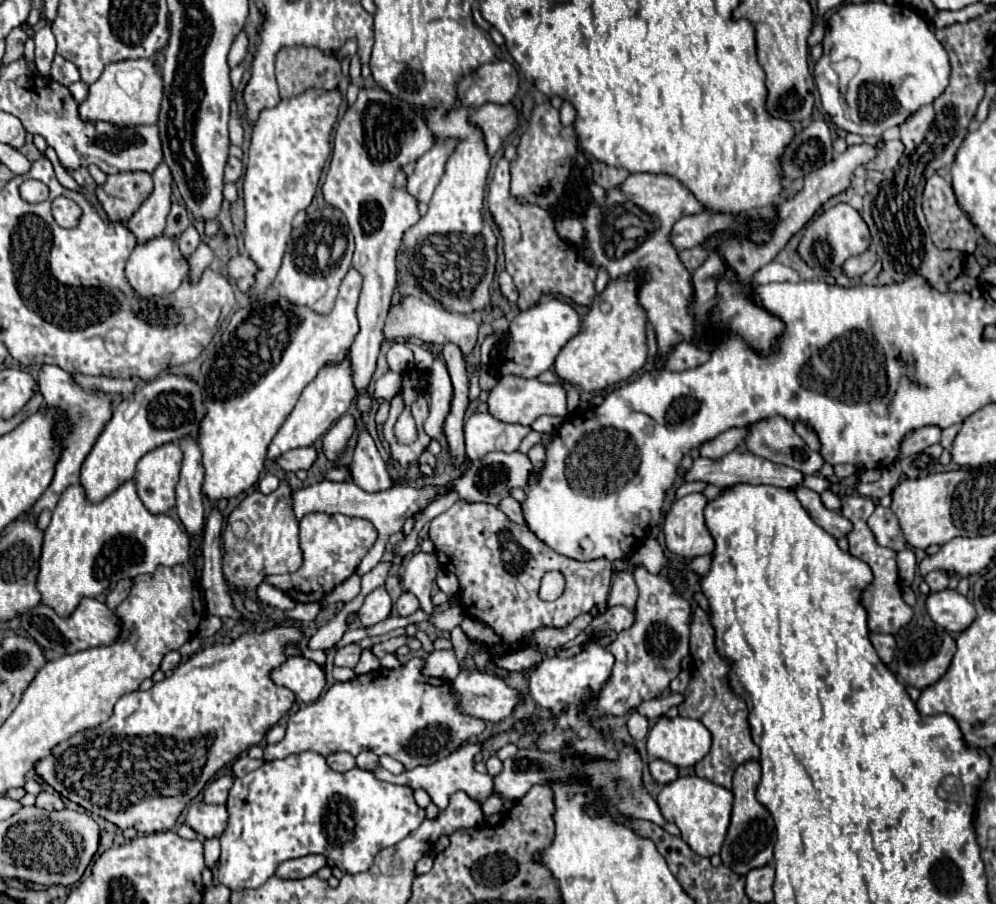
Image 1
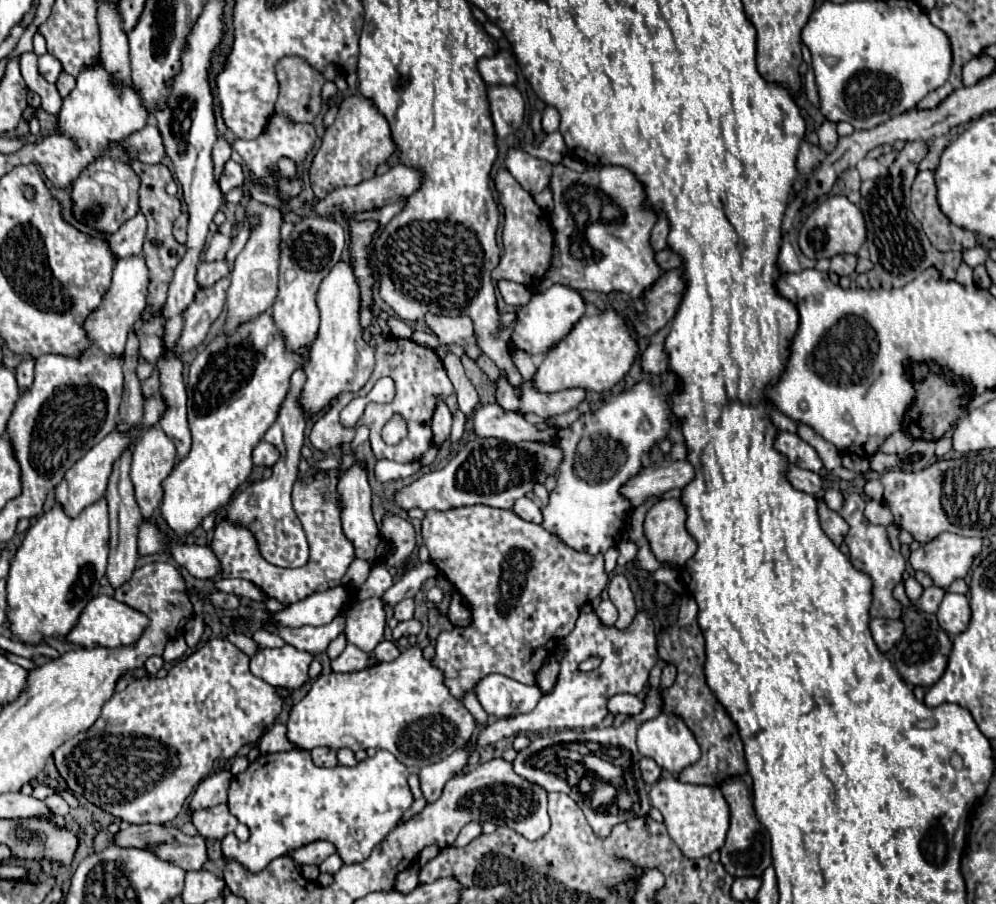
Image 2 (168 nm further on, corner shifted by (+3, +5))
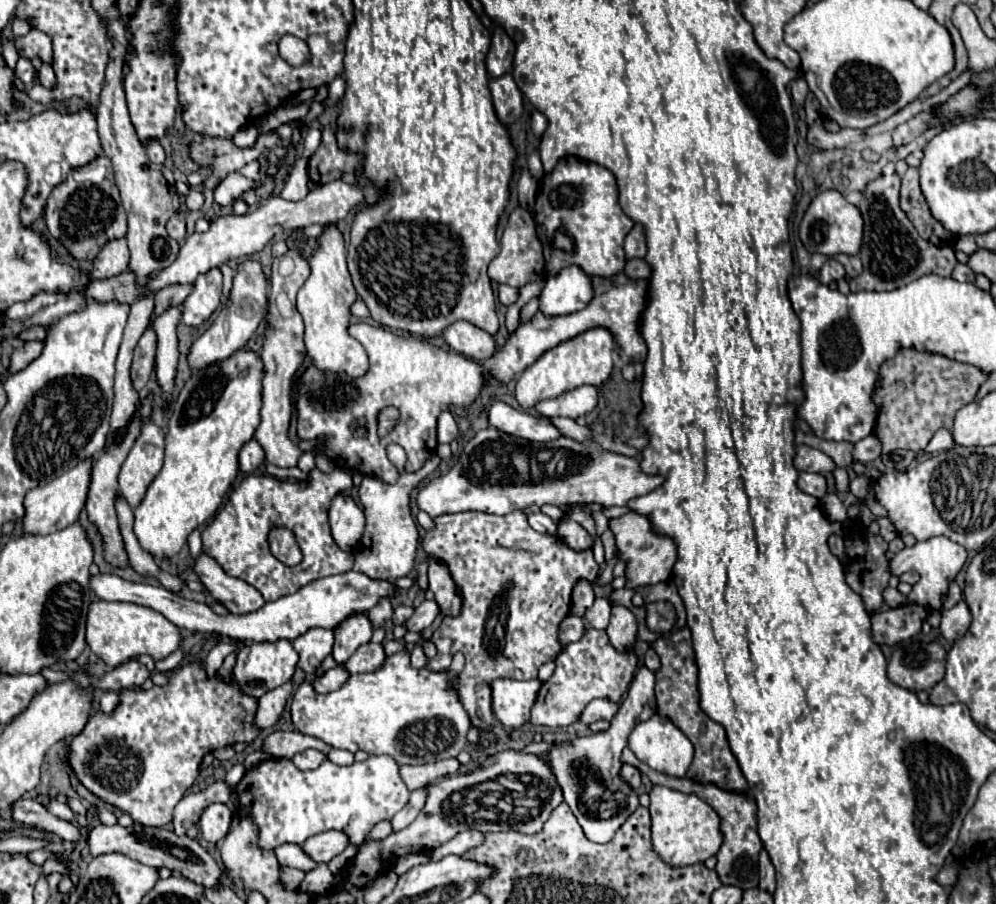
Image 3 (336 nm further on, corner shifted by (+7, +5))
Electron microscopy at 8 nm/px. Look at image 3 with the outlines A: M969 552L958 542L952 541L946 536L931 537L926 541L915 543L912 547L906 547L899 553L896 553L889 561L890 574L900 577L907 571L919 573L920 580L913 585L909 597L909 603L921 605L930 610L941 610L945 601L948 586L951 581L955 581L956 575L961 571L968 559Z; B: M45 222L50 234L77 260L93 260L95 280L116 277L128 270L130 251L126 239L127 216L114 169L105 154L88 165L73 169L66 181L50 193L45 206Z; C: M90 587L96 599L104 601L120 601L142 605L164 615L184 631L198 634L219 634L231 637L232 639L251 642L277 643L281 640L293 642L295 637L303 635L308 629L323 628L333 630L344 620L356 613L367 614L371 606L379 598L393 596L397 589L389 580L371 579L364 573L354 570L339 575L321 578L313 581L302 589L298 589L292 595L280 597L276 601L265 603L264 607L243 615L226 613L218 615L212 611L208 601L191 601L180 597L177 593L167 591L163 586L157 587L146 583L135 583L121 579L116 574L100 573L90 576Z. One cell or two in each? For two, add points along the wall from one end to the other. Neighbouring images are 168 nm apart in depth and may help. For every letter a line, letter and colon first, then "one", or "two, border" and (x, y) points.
A: one
B: two, border (125, 236), (111, 238), (99, 250), (93, 260)
C: one

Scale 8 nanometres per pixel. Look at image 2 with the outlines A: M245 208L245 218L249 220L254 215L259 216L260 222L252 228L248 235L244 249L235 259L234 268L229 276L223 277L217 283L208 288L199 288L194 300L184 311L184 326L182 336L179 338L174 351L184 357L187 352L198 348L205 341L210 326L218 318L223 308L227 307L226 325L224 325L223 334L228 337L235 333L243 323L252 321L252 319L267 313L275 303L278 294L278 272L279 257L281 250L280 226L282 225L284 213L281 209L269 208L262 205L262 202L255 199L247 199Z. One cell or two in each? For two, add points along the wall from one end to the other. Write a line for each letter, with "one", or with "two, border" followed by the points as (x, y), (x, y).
A: two, border (229, 275), (230, 281), (225, 290), (224, 304), (226, 306)

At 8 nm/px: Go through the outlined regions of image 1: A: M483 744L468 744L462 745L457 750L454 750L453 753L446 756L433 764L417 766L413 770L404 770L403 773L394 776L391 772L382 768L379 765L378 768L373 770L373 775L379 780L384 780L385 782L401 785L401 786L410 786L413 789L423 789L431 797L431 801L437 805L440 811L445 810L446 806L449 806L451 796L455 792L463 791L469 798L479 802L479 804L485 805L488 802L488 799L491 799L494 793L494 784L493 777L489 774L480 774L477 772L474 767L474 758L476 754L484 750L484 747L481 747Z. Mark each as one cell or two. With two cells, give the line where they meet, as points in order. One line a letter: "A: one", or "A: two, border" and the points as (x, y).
A: one

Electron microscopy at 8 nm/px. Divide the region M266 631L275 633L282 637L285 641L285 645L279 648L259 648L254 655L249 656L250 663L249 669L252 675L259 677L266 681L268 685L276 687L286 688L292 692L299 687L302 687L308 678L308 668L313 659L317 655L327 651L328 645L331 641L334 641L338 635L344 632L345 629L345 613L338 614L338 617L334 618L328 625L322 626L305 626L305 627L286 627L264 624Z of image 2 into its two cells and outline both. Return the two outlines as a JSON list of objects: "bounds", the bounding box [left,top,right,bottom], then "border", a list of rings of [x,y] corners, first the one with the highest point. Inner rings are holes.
[{"bounds":[264,613,345,658],"border":[[[345,613],[338,614],[338,617],[334,618],[328,625],[293,628],[264,624],[264,627],[266,631],[282,637],[285,644],[292,645],[299,651],[310,653],[316,658],[317,655],[327,651],[330,642],[344,632]]]},{"bounds":[249,644,314,692],"border":[[[288,644],[279,648],[259,648],[249,656],[249,669],[252,675],[263,679],[268,685],[292,692],[309,680],[308,668],[314,658],[310,653]]]}]

